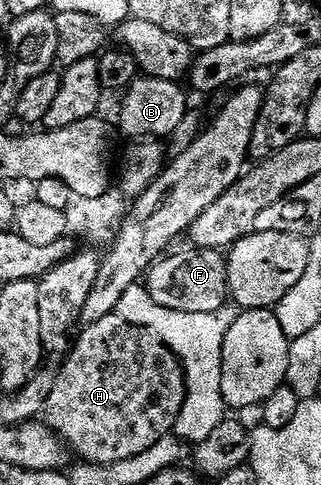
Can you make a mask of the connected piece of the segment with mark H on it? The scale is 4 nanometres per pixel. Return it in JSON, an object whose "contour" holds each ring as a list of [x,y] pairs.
{"contour":[[[116,313],[98,319],[98,323],[84,325],[79,333],[75,338],[76,346],[74,341],[63,358],[64,366],[59,366],[54,391],[50,391],[50,399],[46,399],[44,404],[43,424],[75,456],[77,453],[81,462],[114,464],[142,455],[176,428],[176,420],[186,395],[184,369],[179,359],[152,333],[148,333],[142,326],[132,326]]]}

